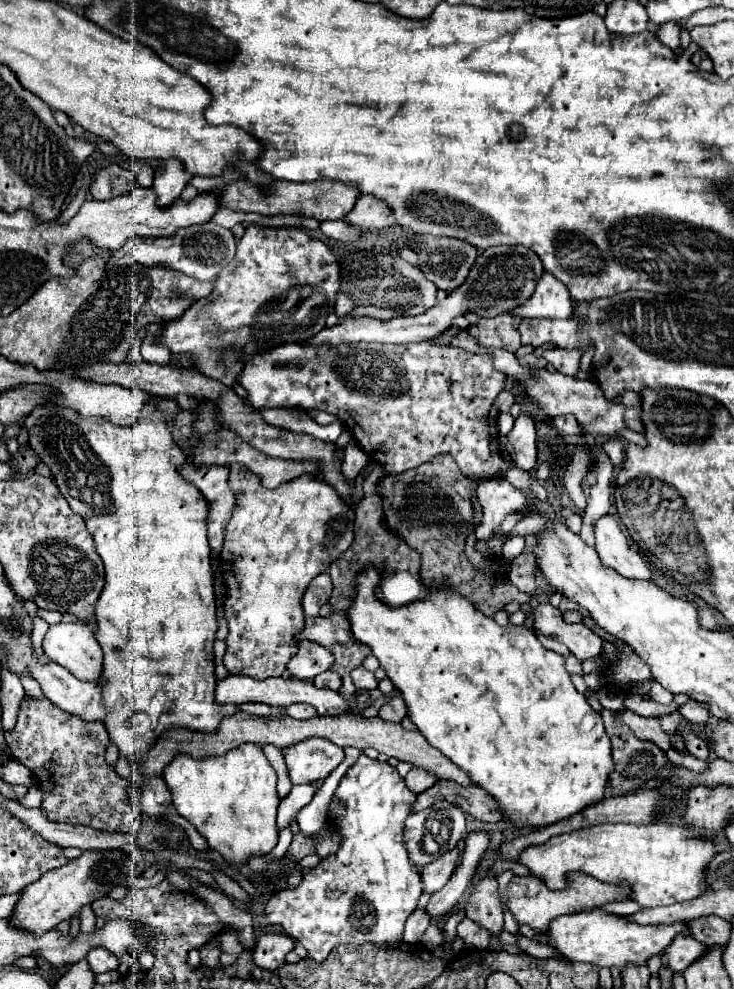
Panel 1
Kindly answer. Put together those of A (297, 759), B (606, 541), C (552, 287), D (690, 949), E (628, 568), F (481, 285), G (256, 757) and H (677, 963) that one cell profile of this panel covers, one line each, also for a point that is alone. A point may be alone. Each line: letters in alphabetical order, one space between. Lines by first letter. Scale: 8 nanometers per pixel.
A
B E
C
D H
F
G

